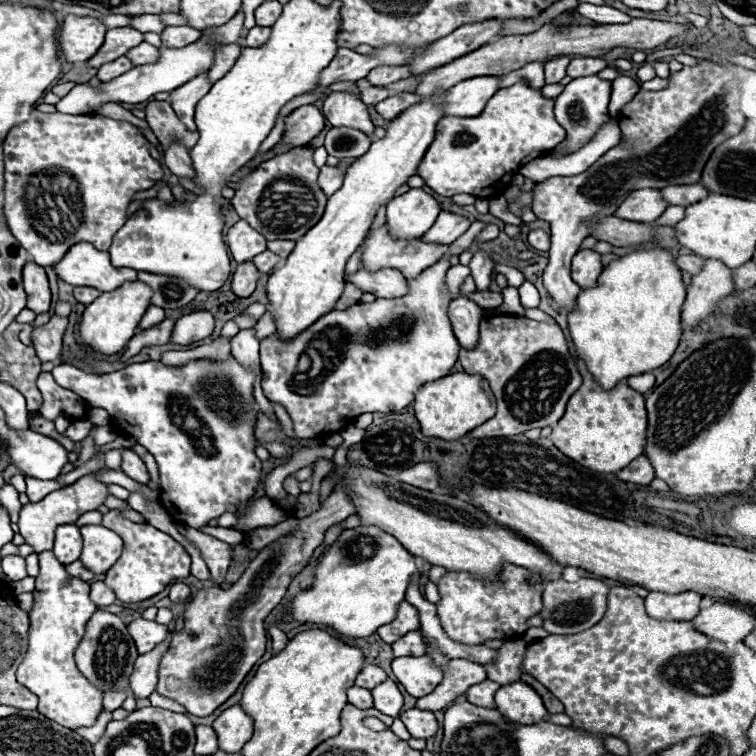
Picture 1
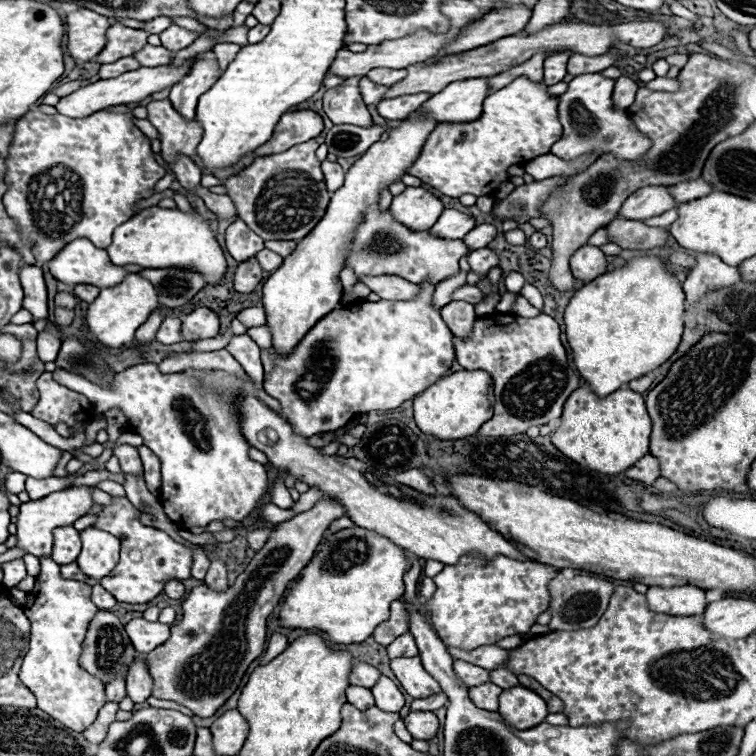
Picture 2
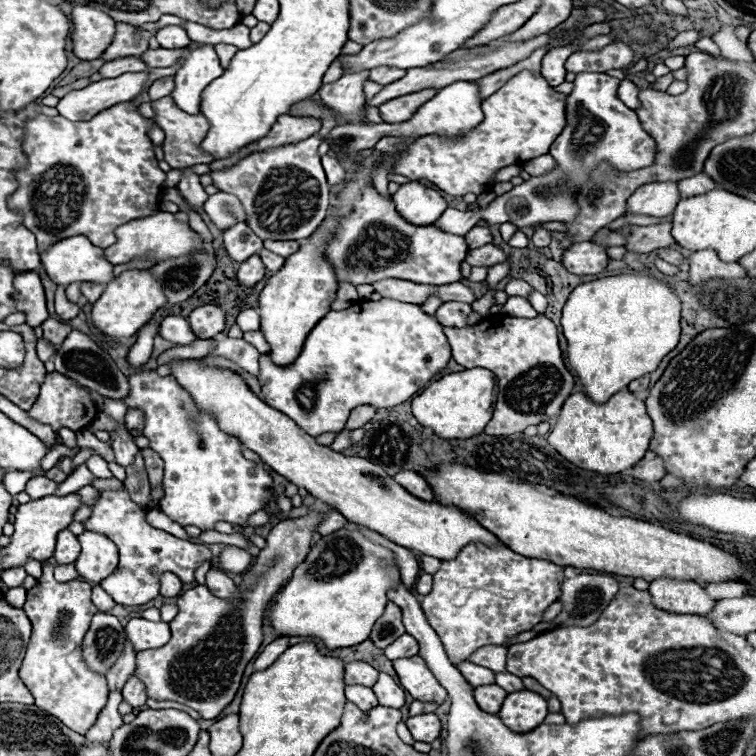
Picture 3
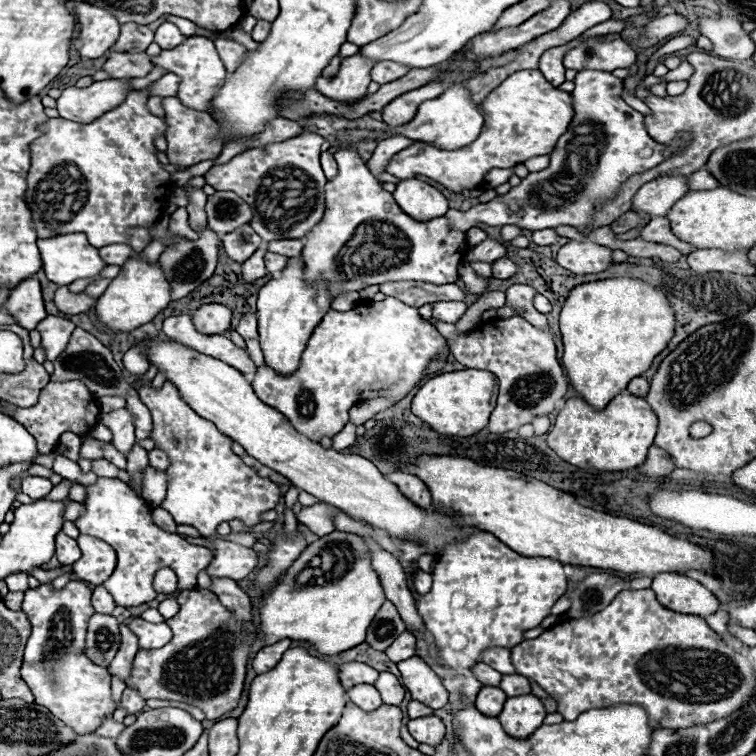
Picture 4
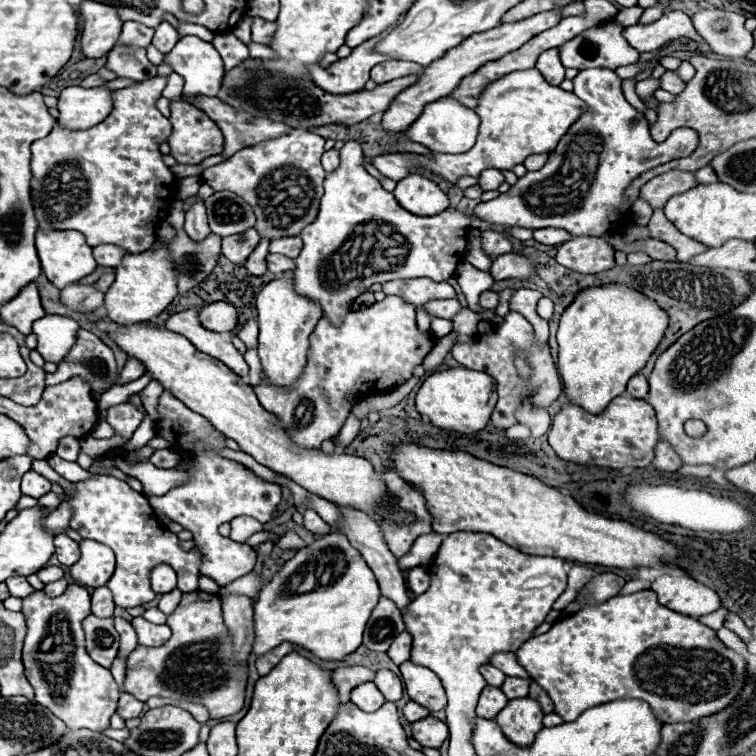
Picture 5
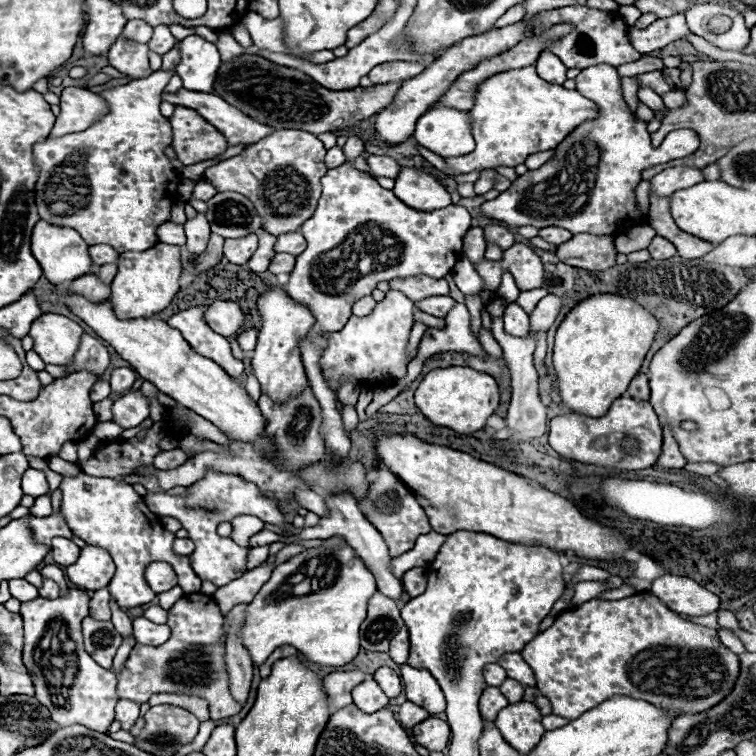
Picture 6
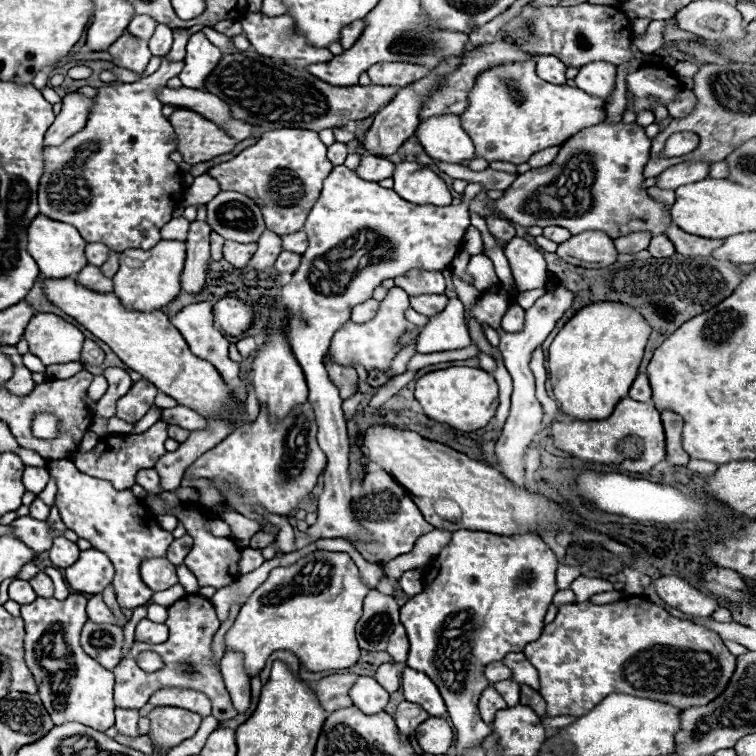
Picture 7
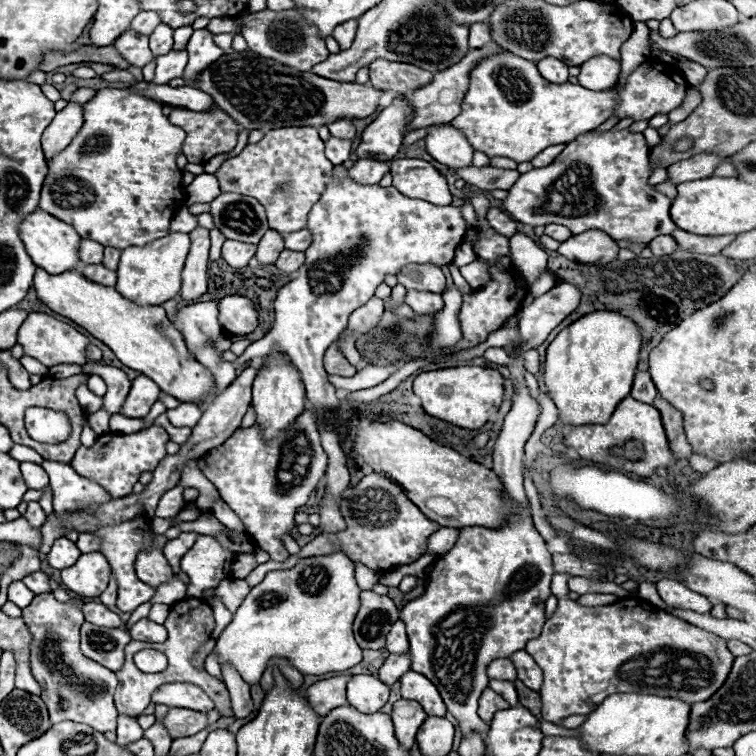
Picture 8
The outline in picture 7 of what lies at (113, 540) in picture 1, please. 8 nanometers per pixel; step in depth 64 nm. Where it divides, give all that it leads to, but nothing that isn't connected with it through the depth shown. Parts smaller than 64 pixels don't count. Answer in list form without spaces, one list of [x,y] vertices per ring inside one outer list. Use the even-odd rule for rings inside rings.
[[[84,550],[80,558],[64,570],[66,584],[80,594],[100,594],[112,584],[114,566],[100,550]]]

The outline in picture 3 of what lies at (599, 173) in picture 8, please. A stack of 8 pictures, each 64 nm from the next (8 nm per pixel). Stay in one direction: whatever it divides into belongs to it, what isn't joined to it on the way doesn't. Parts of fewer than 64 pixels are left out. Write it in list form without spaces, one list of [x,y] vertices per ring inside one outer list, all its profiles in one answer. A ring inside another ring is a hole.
[[[604,72],[576,74],[574,90],[568,94],[566,104],[566,128],[556,138],[550,152],[556,160],[556,168],[542,176],[532,176],[520,186],[514,186],[510,192],[492,200],[486,208],[466,212],[448,208],[438,218],[438,226],[444,232],[464,236],[480,220],[486,220],[490,226],[510,222],[518,228],[538,228],[546,222],[572,222],[580,210],[574,196],[584,184],[592,180],[592,172],[598,164],[606,162],[614,172],[632,172],[644,166],[652,166],[656,160],[656,142],[642,130],[638,114],[624,106],[624,102],[618,98],[618,86],[620,80]]]

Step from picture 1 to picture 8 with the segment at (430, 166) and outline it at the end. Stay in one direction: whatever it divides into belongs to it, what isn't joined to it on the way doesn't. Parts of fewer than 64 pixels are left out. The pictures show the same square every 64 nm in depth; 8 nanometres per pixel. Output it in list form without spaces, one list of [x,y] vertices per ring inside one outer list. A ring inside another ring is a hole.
[[[504,52],[492,54],[472,68],[462,112],[451,123],[470,140],[475,150],[490,158],[504,156],[514,162],[530,162],[544,148],[568,144],[612,116],[618,120],[650,120],[656,114],[668,114],[682,106],[686,88],[686,80],[676,68],[652,60],[632,70],[622,88],[614,86],[592,92],[584,90],[580,84],[548,82],[540,76],[534,62],[524,62],[520,56]],[[366,158],[366,160],[356,160],[356,164],[348,168],[348,178],[354,180],[356,184],[372,186],[378,184],[388,170],[390,170],[388,162],[376,162],[372,158]]]

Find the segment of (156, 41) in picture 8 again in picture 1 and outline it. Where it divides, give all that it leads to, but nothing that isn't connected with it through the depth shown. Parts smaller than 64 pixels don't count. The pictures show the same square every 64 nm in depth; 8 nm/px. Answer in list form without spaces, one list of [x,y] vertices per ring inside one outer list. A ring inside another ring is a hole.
[[[166,26],[166,30],[160,36],[162,36],[162,46],[184,48],[184,46],[196,42],[196,38],[200,38],[202,32],[194,30],[190,26]]]

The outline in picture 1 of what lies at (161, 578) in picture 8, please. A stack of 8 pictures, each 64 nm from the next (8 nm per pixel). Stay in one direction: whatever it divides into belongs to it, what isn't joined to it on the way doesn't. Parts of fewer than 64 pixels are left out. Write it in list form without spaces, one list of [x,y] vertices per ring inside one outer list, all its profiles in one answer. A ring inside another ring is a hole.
[[[176,582],[176,584],[170,586],[170,596],[168,598],[172,602],[176,602],[176,604],[184,604],[190,598],[190,588],[186,584],[182,584],[182,582]]]

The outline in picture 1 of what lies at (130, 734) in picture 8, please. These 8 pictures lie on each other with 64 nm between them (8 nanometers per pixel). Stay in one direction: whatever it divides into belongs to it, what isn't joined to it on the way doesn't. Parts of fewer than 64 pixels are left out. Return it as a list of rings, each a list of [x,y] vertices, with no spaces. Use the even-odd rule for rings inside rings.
[[[164,640],[160,646],[156,646],[156,650],[152,650],[152,654],[144,654],[136,658],[134,670],[128,680],[134,698],[148,698],[154,692],[158,682],[158,660],[166,652],[168,644],[170,640]]]

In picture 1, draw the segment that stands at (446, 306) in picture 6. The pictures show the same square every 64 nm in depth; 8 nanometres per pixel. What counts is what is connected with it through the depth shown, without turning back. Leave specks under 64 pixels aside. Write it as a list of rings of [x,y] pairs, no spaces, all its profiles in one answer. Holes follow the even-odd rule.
[[[456,298],[448,304],[448,318],[452,330],[462,346],[476,346],[478,342],[478,324],[484,318],[482,308],[468,298]]]

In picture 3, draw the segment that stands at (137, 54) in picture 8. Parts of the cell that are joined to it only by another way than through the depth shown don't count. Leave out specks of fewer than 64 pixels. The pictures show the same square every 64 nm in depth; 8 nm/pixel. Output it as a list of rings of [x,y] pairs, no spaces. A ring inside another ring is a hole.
[[[122,56],[122,58],[114,58],[114,60],[106,62],[100,68],[100,74],[104,78],[116,78],[126,72],[146,72],[146,70],[148,70],[148,66],[140,56]]]

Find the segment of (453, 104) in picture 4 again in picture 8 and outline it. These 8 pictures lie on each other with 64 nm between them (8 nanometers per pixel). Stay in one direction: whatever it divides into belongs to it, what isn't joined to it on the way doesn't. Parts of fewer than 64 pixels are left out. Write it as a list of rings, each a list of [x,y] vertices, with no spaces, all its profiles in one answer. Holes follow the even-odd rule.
[[[452,124],[430,126],[430,132],[426,136],[426,150],[434,160],[448,168],[472,166],[474,148]]]

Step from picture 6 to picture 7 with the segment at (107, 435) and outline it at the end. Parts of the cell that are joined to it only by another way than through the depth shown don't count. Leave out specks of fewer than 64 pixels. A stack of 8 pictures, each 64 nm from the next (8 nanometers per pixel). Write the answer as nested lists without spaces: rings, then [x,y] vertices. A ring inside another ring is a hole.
[[[112,416],[110,420],[108,420],[108,434],[112,434],[112,432],[116,432],[116,434],[126,434],[126,432],[130,432],[134,428],[134,424],[128,424],[126,420],[120,420],[118,416]]]

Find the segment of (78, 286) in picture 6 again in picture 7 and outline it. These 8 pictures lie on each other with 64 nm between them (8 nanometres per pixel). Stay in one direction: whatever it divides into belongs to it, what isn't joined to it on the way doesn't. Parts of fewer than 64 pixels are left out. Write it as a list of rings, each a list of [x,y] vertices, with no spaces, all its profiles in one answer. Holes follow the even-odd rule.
[[[88,264],[88,266],[76,276],[76,280],[78,280],[82,286],[88,286],[88,288],[92,288],[92,290],[96,290],[96,292],[112,292],[112,290],[114,290],[112,278],[104,276],[102,270],[100,270],[100,266]]]

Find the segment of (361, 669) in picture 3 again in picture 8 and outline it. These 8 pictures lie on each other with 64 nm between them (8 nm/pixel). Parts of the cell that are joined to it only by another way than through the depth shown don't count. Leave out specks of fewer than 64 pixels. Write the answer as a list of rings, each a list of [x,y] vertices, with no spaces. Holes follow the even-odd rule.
[[[336,676],[336,678],[314,682],[306,690],[304,696],[320,718],[324,718],[330,710],[338,708],[340,704],[348,704],[346,702],[346,682],[348,680],[350,680],[348,676]]]

